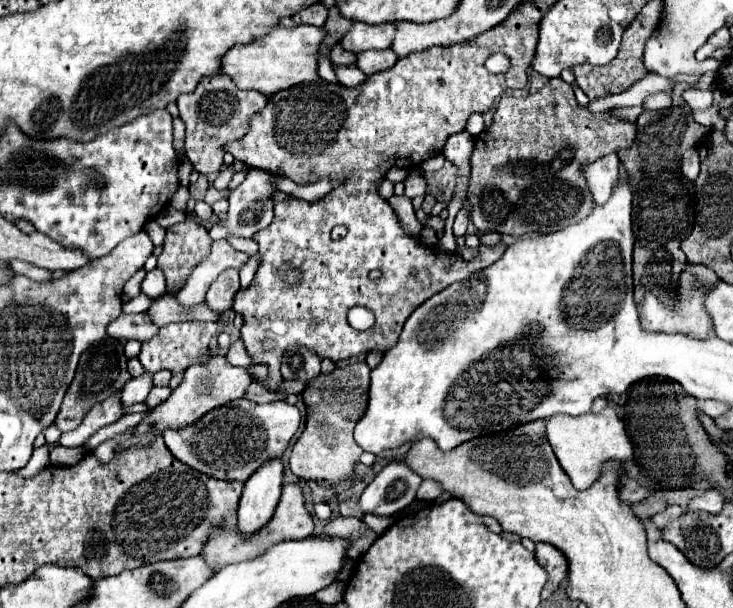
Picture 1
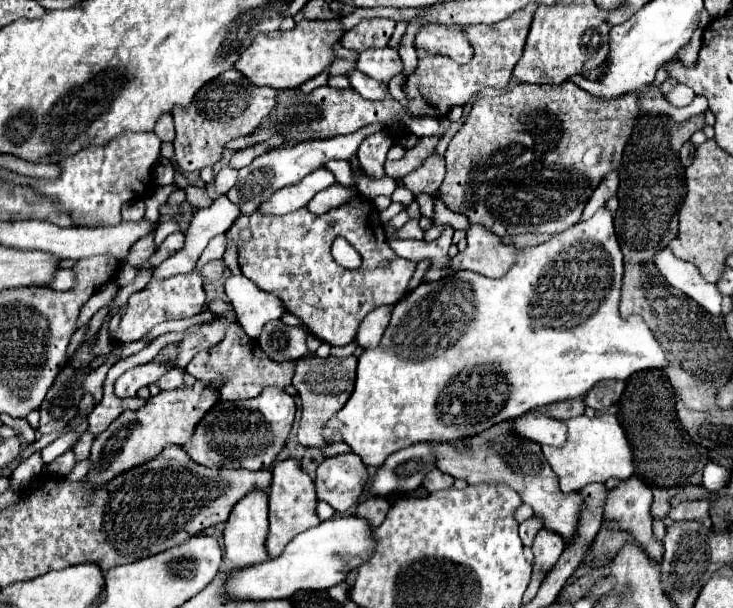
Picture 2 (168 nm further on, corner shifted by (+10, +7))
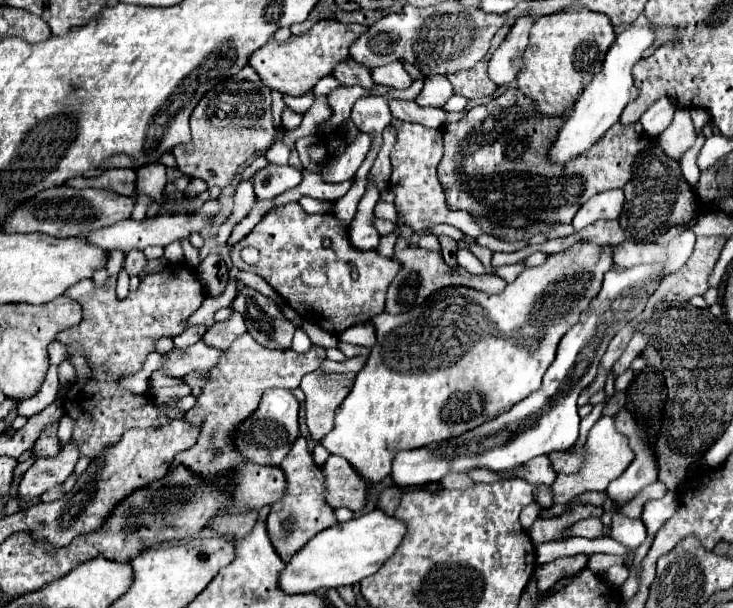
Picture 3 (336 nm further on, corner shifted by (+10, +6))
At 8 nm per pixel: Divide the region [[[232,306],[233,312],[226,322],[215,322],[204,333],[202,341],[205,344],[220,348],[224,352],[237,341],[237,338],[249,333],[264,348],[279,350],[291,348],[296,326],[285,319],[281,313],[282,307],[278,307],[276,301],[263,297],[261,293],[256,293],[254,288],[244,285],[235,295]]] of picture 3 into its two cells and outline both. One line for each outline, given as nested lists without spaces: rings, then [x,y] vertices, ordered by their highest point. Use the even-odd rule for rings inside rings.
[[[244,285],[235,295],[232,306],[233,311],[243,316],[248,333],[261,346],[279,350],[291,348],[296,326],[285,319],[276,301]]]
[[[233,311],[226,322],[215,322],[207,329],[202,337],[202,341],[208,346],[220,348],[222,352],[229,349],[237,338],[248,333],[247,325],[243,316]]]

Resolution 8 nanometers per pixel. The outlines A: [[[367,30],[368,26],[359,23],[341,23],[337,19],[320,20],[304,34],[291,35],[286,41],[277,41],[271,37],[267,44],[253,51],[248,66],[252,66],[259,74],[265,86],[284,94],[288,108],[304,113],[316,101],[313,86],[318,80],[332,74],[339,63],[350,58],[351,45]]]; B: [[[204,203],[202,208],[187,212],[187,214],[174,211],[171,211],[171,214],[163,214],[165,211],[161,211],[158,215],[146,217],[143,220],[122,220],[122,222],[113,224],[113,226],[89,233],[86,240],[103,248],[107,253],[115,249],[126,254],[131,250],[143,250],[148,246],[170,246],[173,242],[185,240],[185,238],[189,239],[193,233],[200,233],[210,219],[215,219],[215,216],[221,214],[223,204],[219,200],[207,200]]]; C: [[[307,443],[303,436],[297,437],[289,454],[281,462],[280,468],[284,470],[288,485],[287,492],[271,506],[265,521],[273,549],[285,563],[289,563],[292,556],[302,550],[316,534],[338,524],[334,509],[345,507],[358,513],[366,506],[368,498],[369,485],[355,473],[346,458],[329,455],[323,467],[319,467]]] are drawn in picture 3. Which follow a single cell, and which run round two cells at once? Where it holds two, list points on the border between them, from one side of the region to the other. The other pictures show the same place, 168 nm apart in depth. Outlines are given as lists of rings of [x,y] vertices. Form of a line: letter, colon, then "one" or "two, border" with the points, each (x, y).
A: two, border (311, 91), (306, 91), (302, 95), (290, 95), (288, 93), (284, 95)
B: one
C: two, border (322, 467), (321, 471), (325, 477), (325, 500), (334, 508)

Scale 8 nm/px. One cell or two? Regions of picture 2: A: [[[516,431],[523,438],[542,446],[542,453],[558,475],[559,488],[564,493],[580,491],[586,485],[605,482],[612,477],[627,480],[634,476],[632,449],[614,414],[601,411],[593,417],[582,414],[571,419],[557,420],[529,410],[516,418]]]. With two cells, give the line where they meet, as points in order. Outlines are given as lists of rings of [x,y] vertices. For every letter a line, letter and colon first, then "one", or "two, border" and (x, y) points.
A: two, border (562, 420), (565, 430), (563, 444), (556, 446), (544, 444), (542, 446)

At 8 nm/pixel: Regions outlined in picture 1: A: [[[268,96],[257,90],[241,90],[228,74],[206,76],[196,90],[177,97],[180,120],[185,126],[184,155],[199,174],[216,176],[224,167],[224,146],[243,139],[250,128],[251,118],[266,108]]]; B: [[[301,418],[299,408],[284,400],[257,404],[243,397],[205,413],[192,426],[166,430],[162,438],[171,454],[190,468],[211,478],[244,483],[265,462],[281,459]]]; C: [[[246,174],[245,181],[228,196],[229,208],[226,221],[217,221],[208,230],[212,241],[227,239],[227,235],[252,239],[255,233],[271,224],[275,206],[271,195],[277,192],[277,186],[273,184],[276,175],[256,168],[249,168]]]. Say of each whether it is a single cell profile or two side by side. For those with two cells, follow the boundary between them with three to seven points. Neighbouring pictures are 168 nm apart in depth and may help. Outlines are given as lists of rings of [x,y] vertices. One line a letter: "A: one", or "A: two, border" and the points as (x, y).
A: one
B: one
C: one

